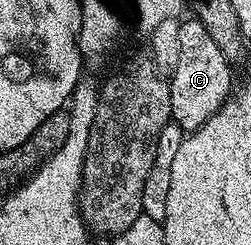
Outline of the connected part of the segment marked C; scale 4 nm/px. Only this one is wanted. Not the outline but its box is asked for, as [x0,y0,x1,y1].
[169,20,232,132]

